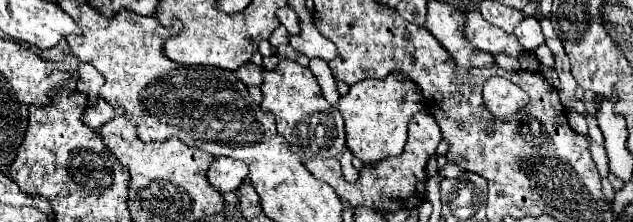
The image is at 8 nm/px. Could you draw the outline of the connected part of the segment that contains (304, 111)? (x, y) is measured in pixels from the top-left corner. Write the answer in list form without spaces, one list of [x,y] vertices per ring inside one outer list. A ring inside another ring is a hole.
[[[282,58],[274,70],[262,70],[260,90],[260,108],[266,114],[274,114],[278,134],[290,144],[292,152],[300,160],[334,158],[336,154],[346,150],[344,120],[340,112],[322,96],[322,90],[310,68],[304,68],[294,60]]]

